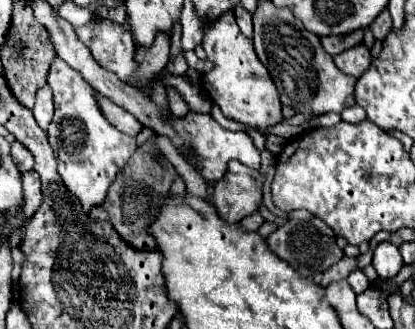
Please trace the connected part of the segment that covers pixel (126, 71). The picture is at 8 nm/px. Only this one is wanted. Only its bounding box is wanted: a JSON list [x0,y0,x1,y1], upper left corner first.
[91,20,139,82]

